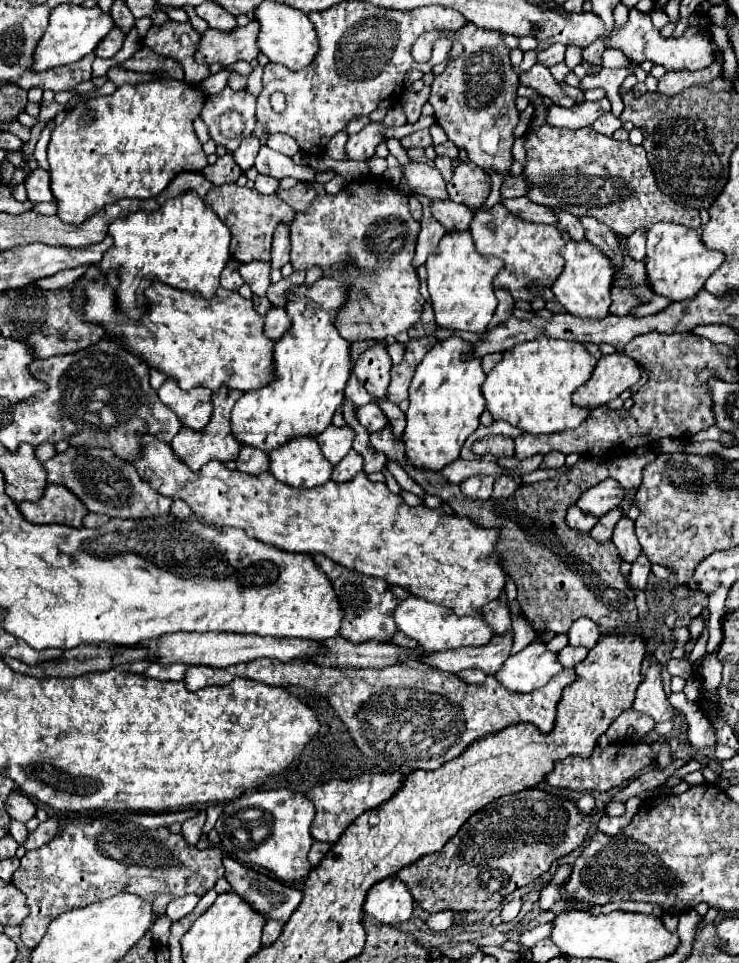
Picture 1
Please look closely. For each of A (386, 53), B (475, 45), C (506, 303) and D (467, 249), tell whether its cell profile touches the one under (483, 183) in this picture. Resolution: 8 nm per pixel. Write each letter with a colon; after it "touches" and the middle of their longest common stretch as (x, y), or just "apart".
A: apart
B: touches (477, 165)
C: apart
D: apart

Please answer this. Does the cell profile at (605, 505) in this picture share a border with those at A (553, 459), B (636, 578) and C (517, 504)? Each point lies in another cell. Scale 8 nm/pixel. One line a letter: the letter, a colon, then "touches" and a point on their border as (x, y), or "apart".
A: apart
B: apart
C: touches (590, 487)

